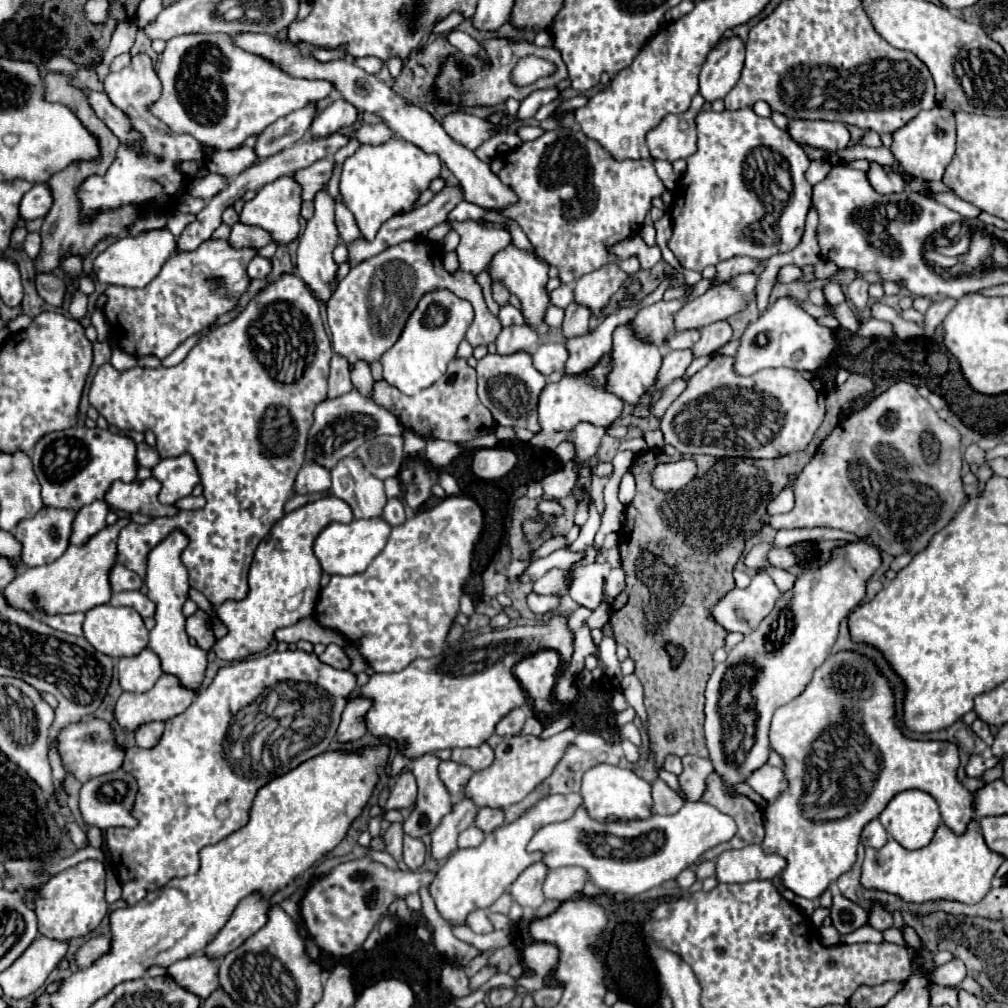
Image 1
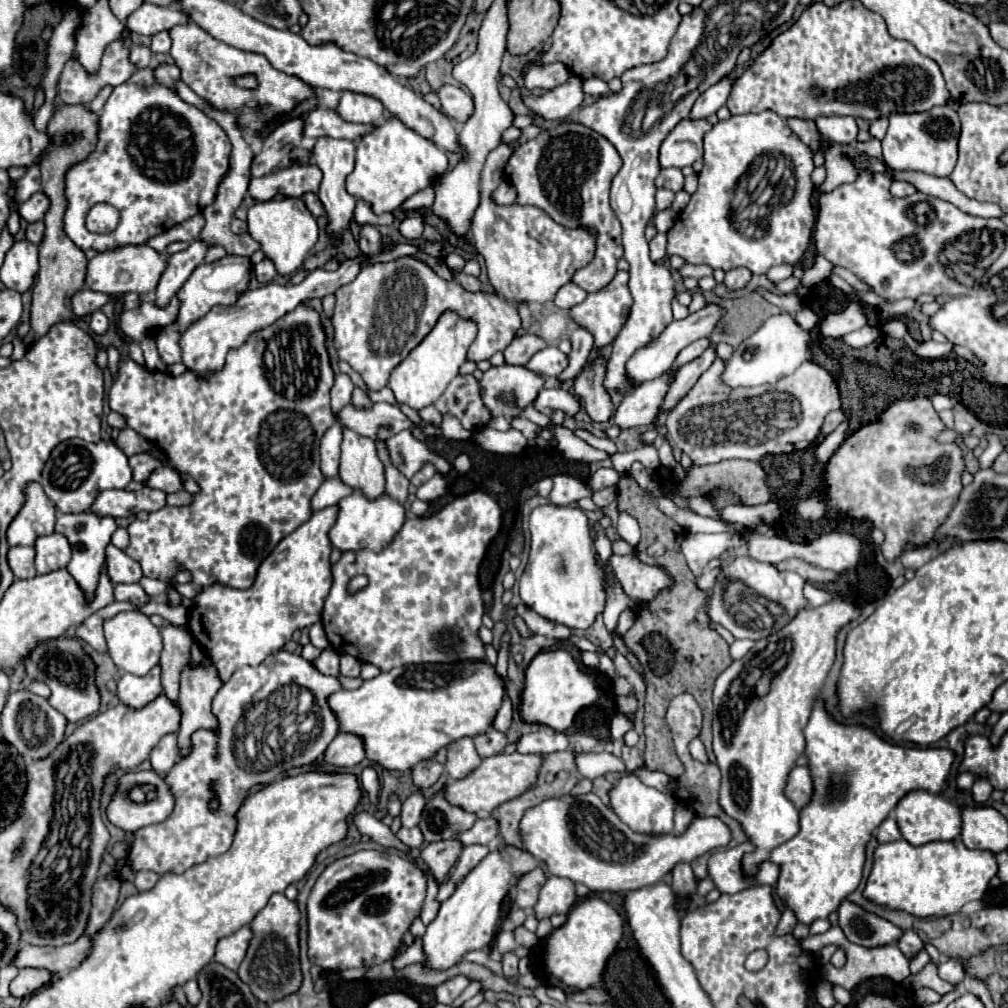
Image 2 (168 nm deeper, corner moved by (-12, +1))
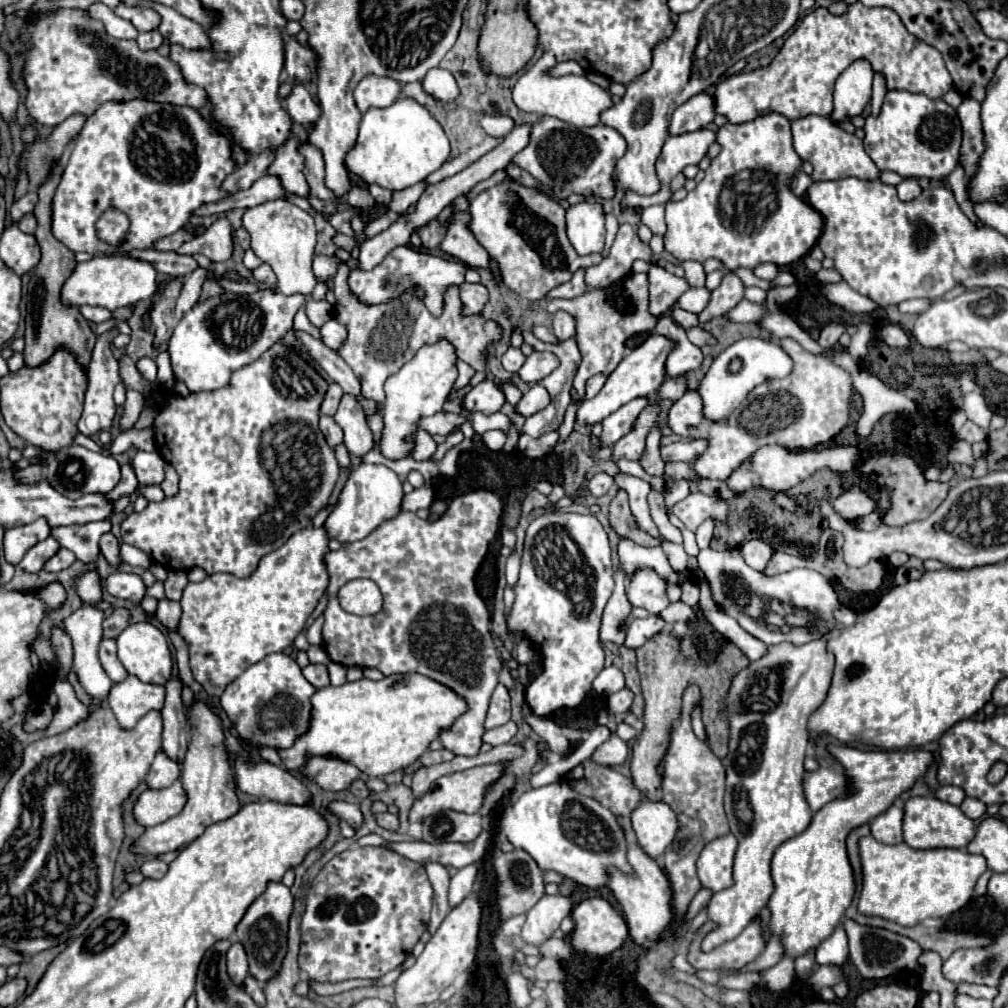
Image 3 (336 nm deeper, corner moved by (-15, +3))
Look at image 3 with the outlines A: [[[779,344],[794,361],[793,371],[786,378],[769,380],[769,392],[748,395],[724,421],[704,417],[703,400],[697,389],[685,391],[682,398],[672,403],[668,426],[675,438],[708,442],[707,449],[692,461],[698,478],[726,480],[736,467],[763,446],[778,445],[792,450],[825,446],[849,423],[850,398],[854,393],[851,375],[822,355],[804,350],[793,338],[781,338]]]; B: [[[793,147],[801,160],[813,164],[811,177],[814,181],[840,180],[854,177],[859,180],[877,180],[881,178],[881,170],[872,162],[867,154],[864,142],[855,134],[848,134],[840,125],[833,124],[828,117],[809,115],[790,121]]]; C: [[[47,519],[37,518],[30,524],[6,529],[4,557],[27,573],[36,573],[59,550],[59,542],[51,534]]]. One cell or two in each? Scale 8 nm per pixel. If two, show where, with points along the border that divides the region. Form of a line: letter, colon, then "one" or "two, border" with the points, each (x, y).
A: one
B: one
C: two, border (50, 535), (35, 543), (22, 556), (18, 564)

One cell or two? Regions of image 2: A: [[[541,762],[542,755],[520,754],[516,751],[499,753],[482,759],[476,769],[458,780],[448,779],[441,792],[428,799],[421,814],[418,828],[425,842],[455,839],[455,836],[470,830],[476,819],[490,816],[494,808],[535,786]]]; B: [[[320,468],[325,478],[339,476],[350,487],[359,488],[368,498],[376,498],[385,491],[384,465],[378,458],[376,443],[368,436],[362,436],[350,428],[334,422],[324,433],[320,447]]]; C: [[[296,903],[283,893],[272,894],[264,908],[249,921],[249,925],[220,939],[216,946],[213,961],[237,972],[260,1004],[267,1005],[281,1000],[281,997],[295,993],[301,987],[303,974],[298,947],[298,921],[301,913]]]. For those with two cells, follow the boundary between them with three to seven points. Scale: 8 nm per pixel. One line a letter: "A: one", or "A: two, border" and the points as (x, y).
A: two, border (441, 792), (449, 803), (462, 810), (472, 812), (478, 817)
B: two, border (343, 427), (338, 465), (339, 475)
C: two, border (249, 925), (248, 929), (251, 932), (251, 937), (248, 940), (245, 955), (237, 971)

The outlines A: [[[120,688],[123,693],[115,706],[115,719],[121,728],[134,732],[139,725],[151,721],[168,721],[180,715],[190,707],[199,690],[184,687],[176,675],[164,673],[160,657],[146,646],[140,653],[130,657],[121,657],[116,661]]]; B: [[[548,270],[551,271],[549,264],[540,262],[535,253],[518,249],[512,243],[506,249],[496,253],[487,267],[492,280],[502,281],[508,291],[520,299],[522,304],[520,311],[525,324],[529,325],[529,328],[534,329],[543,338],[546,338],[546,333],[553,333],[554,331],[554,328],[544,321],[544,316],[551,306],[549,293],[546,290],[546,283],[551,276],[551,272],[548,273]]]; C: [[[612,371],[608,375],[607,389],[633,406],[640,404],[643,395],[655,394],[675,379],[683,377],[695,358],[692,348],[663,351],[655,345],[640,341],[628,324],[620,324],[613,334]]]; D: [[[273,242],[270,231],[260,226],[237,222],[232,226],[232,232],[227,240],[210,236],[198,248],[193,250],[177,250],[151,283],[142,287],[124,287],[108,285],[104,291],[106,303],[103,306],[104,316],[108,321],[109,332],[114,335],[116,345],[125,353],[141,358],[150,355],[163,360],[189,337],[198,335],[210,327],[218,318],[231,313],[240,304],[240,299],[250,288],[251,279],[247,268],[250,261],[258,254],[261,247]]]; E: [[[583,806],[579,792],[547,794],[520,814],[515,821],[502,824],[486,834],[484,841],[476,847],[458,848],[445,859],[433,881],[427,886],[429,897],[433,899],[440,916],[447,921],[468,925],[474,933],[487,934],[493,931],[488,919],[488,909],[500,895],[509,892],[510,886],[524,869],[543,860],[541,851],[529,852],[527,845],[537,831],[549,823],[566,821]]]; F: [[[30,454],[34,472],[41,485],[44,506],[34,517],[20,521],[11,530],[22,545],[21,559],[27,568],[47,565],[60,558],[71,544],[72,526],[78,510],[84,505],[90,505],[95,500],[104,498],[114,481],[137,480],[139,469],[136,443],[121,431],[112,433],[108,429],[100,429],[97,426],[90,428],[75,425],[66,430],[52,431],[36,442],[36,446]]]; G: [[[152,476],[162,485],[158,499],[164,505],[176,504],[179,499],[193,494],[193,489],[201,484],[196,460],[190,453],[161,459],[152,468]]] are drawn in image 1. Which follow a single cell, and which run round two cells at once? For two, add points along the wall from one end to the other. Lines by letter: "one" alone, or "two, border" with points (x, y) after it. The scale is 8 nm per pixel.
A: two, border (164, 673), (144, 692), (123, 691)
B: one
C: two, border (664, 351), (657, 374), (656, 390)
D: two, border (226, 240), (237, 248), (252, 246), (258, 249)
E: two, border (487, 910), (480, 907), (475, 908), (465, 917), (465, 923)
F: two, border (44, 506), (74, 508), (77, 510)
G: one

